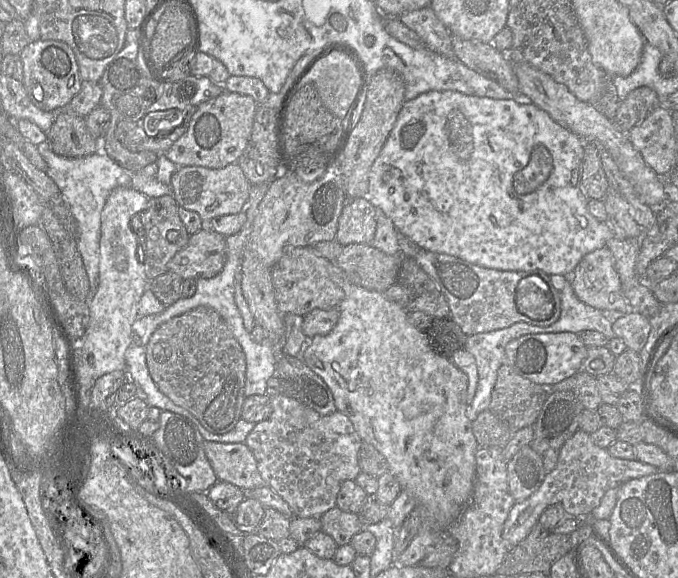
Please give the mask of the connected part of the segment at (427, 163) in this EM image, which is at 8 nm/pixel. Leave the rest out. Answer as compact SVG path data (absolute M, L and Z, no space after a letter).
M432 90L403 103L396 123L370 169L366 199L393 221L399 233L409 237L424 250L455 256L489 269L541 270L549 275L565 276L573 272L586 254L606 246L614 237L611 226L607 222L597 220L587 209L588 198L580 181L584 147L585 142L579 136L561 126L546 111L526 99L494 99L454 90Z

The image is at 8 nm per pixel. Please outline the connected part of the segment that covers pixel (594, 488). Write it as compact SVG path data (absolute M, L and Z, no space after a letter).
M579 429L559 449L556 467L545 475L541 486L527 499L516 502L503 527L502 538L510 546L525 539L538 523L540 515L551 505L561 504L569 517L591 518L603 495L611 488L632 479L656 474L660 470L639 460L625 460L611 456L608 449L597 446L590 434Z

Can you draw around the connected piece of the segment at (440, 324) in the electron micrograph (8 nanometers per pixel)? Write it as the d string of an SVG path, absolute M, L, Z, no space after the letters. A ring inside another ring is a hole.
M450 316L434 317L424 333L430 348L450 360L455 352L465 349L468 337Z

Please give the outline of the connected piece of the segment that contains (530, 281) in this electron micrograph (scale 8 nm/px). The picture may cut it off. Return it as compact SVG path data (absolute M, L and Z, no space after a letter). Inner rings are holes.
M536 275L519 282L515 301L518 311L533 320L546 320L555 310L555 299L550 286Z

